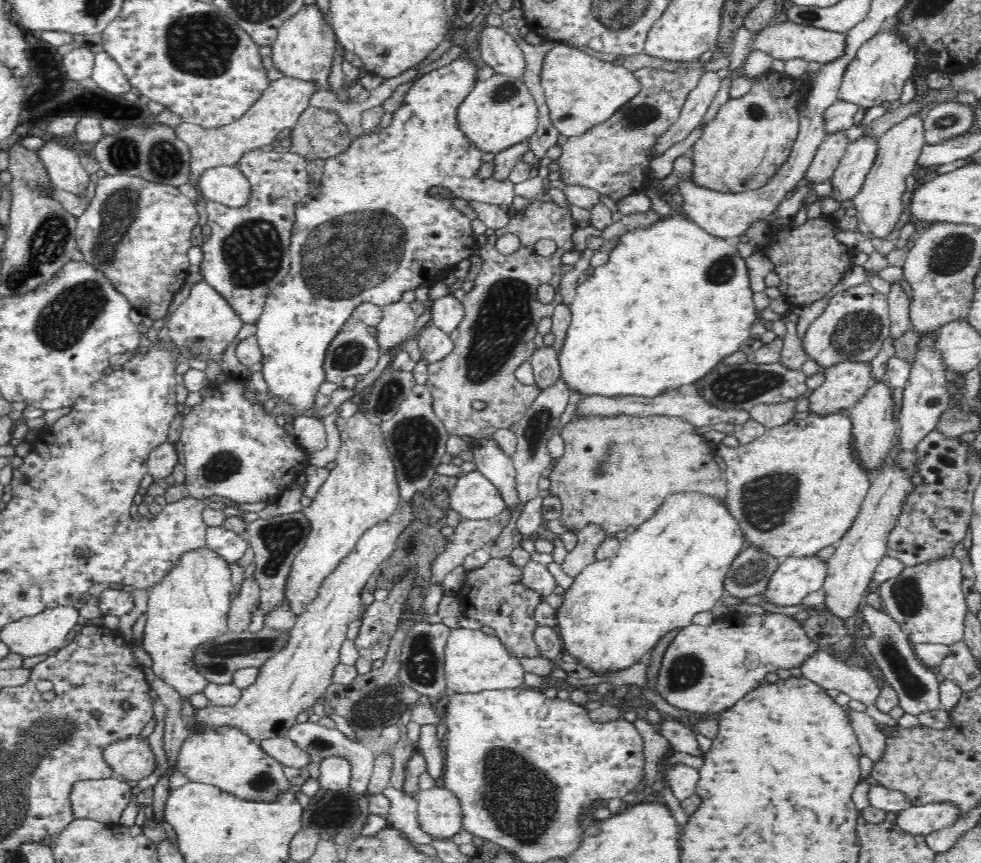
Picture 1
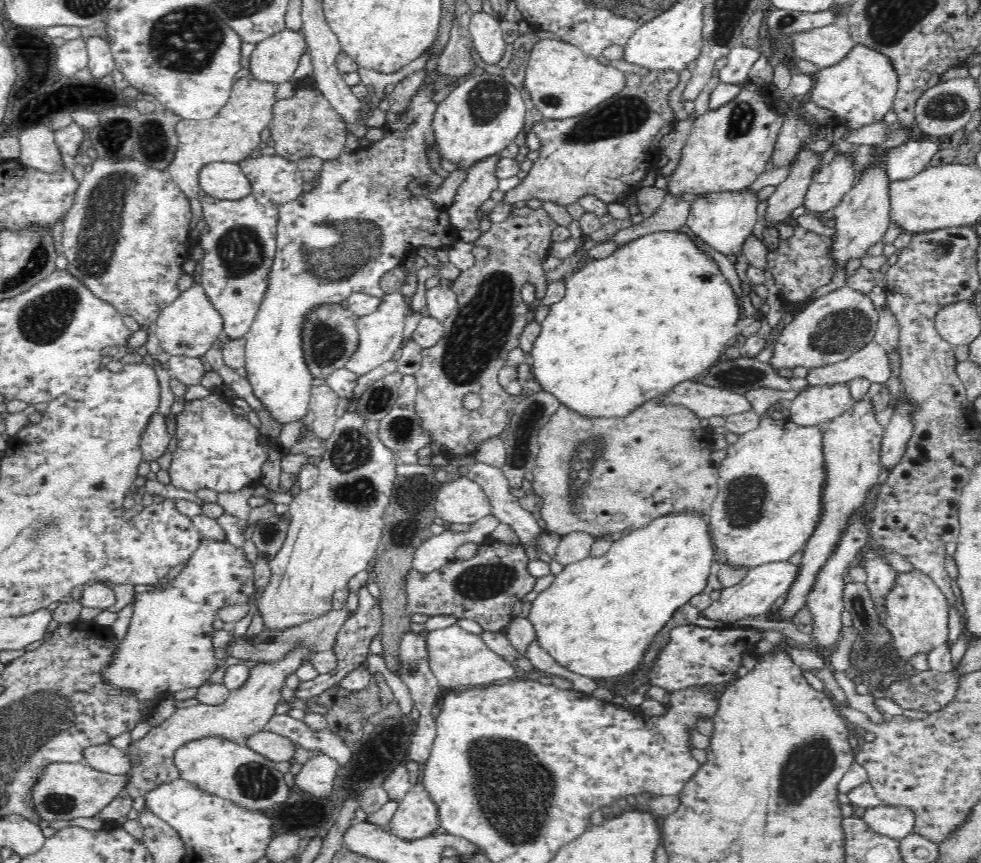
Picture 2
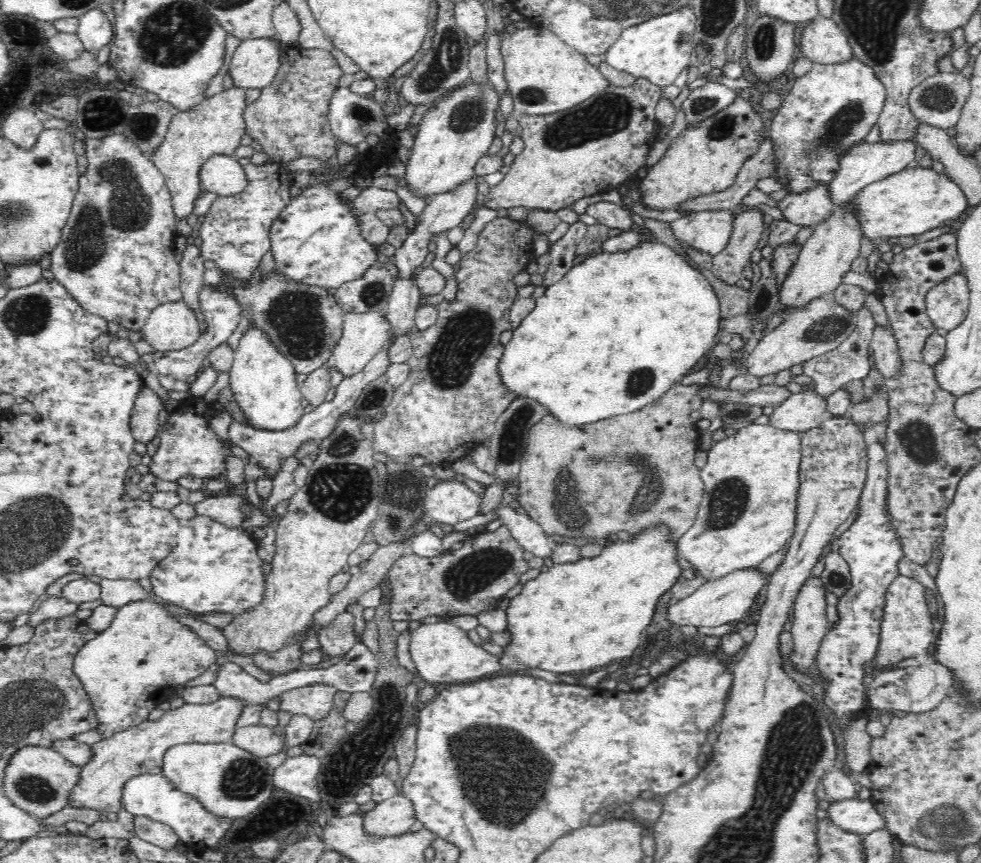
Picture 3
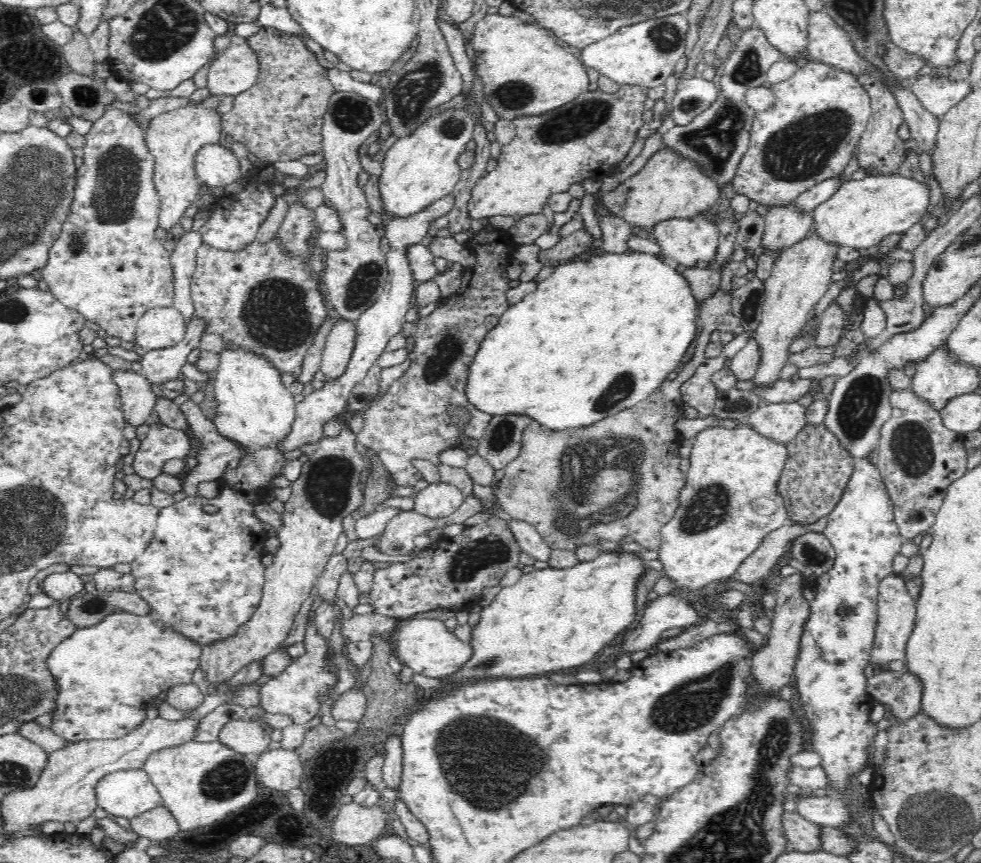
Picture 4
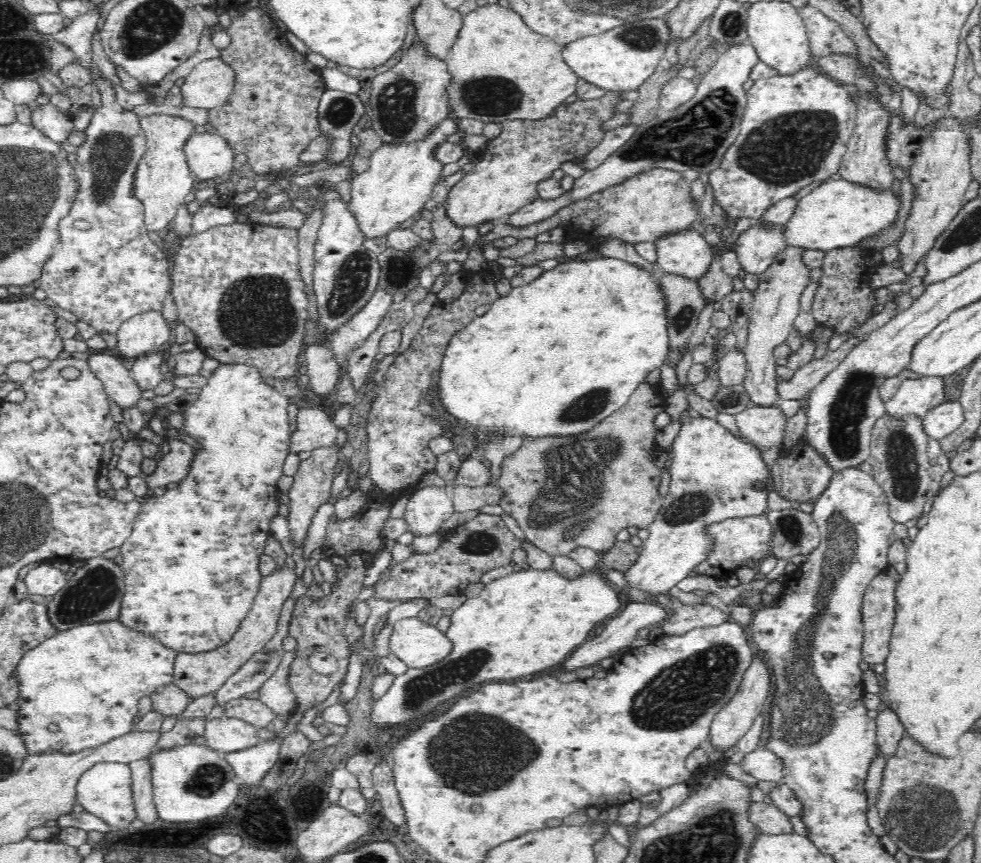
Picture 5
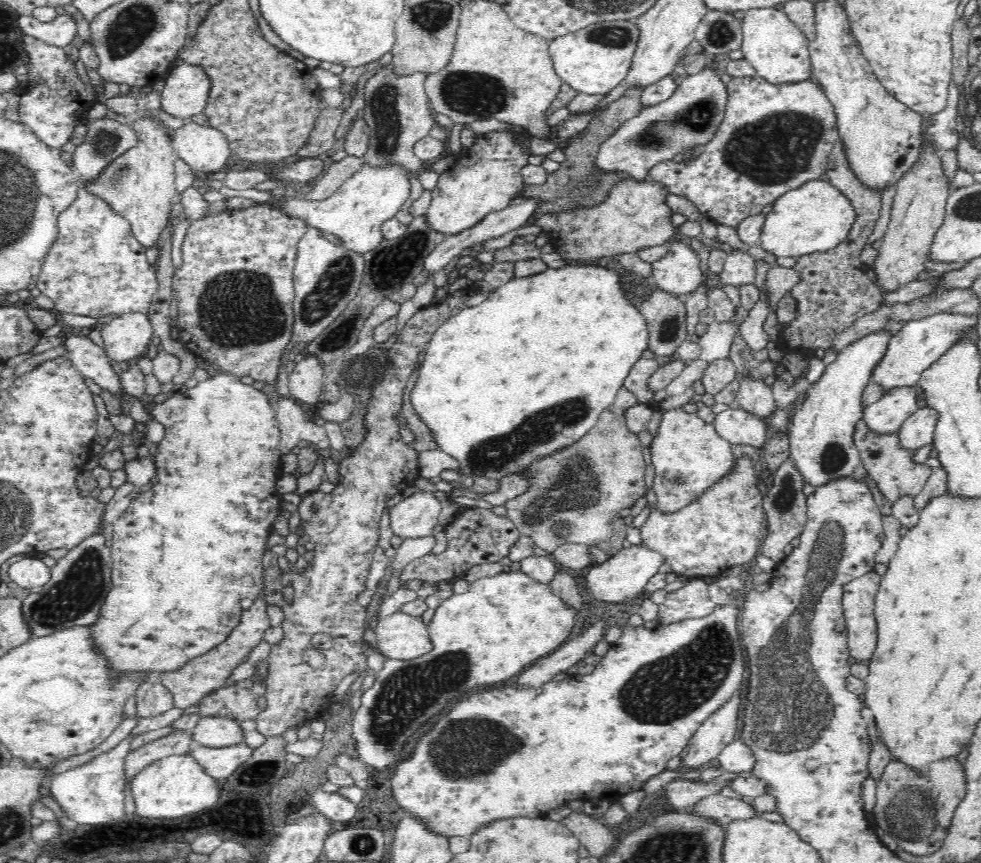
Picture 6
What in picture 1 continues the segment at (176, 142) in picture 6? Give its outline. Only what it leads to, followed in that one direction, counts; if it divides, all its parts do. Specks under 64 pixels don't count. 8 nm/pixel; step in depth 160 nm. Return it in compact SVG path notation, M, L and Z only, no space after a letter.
M238 166L207 168L196 183L204 197L221 207L242 208L251 196L250 181Z

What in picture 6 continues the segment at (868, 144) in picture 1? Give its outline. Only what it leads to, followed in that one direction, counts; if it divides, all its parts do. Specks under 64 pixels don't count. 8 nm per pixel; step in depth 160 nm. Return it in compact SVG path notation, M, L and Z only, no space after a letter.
M734 250L726 256L726 262L722 266L722 272L718 274L720 286L732 286L740 288L746 284L752 284L756 276L754 271L754 258L740 250Z

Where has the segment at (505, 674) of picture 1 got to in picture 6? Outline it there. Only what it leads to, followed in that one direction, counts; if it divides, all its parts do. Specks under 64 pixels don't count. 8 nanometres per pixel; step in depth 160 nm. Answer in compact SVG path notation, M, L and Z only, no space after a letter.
M401 610L376 618L372 629L380 652L388 658L408 660L431 649L426 625Z

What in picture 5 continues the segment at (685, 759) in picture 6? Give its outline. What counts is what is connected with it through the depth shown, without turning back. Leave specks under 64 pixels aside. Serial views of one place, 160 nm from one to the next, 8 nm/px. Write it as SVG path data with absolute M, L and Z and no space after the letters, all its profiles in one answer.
M754 654L753 663L744 672L742 682L736 694L720 712L714 715L710 723L708 740L704 745L707 752L726 752L738 743L748 732L758 714L765 711L770 698L770 670L766 669L765 660Z

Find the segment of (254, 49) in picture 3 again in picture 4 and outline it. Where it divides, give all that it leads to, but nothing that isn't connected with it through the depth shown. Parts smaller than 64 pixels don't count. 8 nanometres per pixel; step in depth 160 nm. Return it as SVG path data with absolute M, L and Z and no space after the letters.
M236 33L230 38L230 46L224 52L220 52L220 56L209 64L206 90L210 96L236 96L252 87L258 76L256 55L247 47L245 38Z

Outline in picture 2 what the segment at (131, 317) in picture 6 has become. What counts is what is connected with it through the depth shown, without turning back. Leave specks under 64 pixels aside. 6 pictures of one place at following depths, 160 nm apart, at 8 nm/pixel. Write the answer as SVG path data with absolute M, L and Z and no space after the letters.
M200 283L193 284L158 312L153 335L168 354L201 357L216 338L222 337L221 318L213 310Z

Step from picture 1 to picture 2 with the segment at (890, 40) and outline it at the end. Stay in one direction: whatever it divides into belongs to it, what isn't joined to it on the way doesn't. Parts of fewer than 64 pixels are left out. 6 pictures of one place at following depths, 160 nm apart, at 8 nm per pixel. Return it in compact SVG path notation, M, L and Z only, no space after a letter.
M855 44L852 50L840 61L826 68L818 68L812 74L812 88L806 95L810 99L811 109L828 110L834 115L834 122L846 128L846 134L880 122L891 109L897 78L893 66L884 55L869 48Z

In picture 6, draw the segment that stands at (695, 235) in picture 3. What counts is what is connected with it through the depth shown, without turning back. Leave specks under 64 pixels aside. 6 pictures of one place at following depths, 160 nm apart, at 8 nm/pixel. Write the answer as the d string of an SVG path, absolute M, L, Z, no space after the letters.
M674 242L670 244L669 252L656 263L652 263L652 274L650 282L659 292L665 292L670 296L678 296L682 299L687 294L692 294L698 290L702 280L702 271L698 254L688 244L684 242Z

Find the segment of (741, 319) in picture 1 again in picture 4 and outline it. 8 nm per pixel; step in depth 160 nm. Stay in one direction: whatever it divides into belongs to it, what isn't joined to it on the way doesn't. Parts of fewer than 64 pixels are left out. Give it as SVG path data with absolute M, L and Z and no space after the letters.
M633 251L629 254L620 254L612 255L604 253L601 256L591 257L589 260L581 262L560 262L554 272L549 278L542 280L537 284L536 290L534 292L529 292L525 294L517 303L510 303L498 316L498 322L494 328L487 330L486 334L482 340L478 342L475 353L471 358L471 361L467 364L467 369L465 372L465 383L463 384L462 394L465 396L466 403L470 407L475 408L476 410L483 412L484 414L494 418L496 416L512 416L512 414L522 414L526 418L530 418L534 422L538 422L540 426L546 428L550 432L560 432L568 430L577 429L580 427L588 427L591 424L597 423L599 420L608 418L609 416L614 416L617 412L621 410L630 408L633 404L636 404L639 400L646 398L658 385L662 384L667 379L667 376L670 372L674 371L680 364L682 356L686 353L686 350L690 347L692 340L696 338L696 334L699 331L699 322L698 322L698 310L695 308L694 299L691 298L689 293L689 288L685 280L680 277L679 269L674 266L670 266L665 260L656 255L644 254L637 251Z

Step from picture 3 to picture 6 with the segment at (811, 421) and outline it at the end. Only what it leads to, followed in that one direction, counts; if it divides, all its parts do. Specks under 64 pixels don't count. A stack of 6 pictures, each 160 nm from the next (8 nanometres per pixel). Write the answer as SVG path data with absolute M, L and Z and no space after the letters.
M730 406L714 416L711 422L716 434L737 448L740 444L748 444L762 448L766 442L768 424L764 419L751 415L745 410Z

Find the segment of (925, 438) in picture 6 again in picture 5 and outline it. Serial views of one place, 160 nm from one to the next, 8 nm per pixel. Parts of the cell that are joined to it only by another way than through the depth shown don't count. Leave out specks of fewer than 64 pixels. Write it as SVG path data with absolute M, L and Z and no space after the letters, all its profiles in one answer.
M944 400L926 411L921 418L921 429L926 436L937 441L958 428L963 418L963 408L958 400Z

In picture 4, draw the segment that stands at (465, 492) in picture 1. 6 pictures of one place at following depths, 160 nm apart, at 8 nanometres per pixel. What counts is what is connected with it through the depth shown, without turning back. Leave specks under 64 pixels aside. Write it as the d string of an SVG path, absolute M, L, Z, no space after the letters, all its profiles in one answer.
M429 483L414 496L414 511L426 518L446 518L462 502L464 491L457 486L442 483Z

